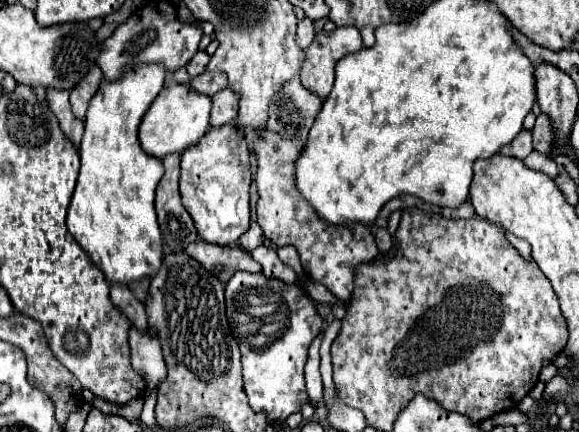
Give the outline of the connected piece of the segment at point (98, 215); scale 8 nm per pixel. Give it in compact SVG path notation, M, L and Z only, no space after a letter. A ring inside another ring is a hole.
M161 64L135 66L117 82L101 82L81 142L81 172L67 212L67 228L91 262L105 274L109 284L129 286L159 272L163 262L163 240L155 214L155 188L163 166L159 158L145 154L137 140L137 128L163 88L165 68Z

